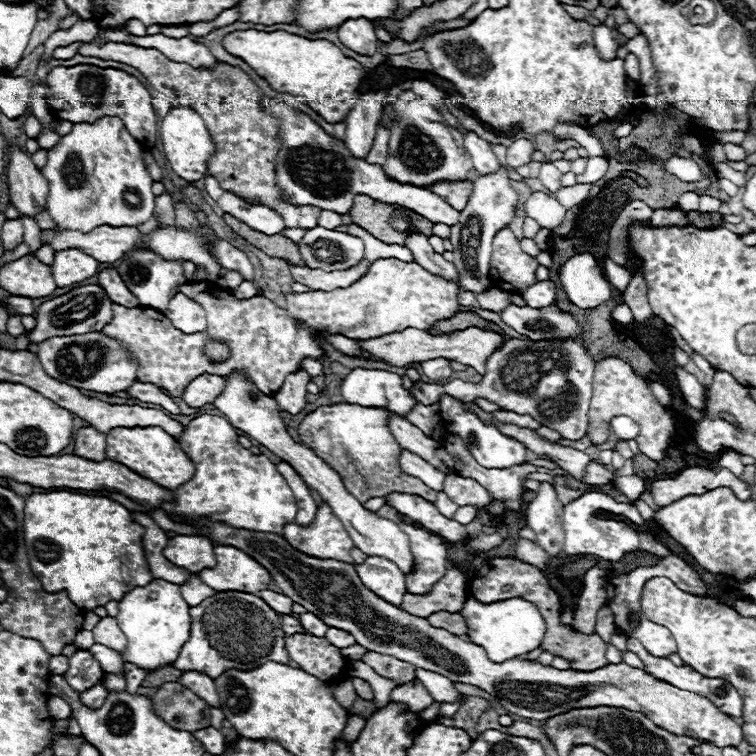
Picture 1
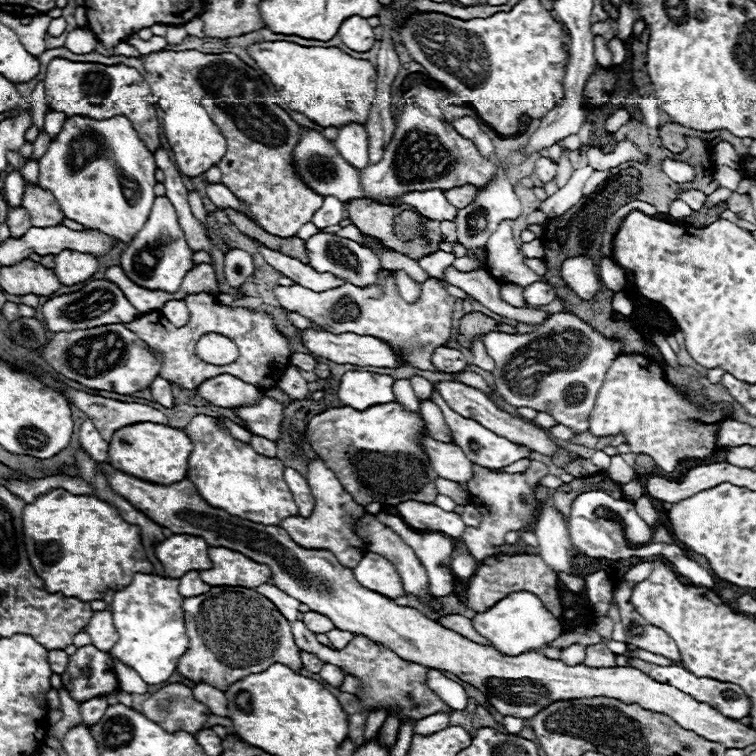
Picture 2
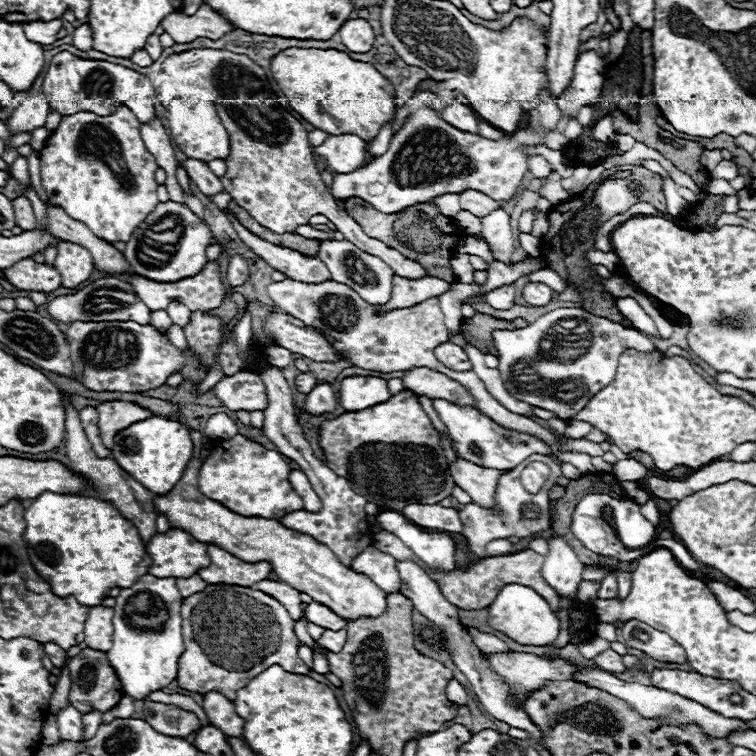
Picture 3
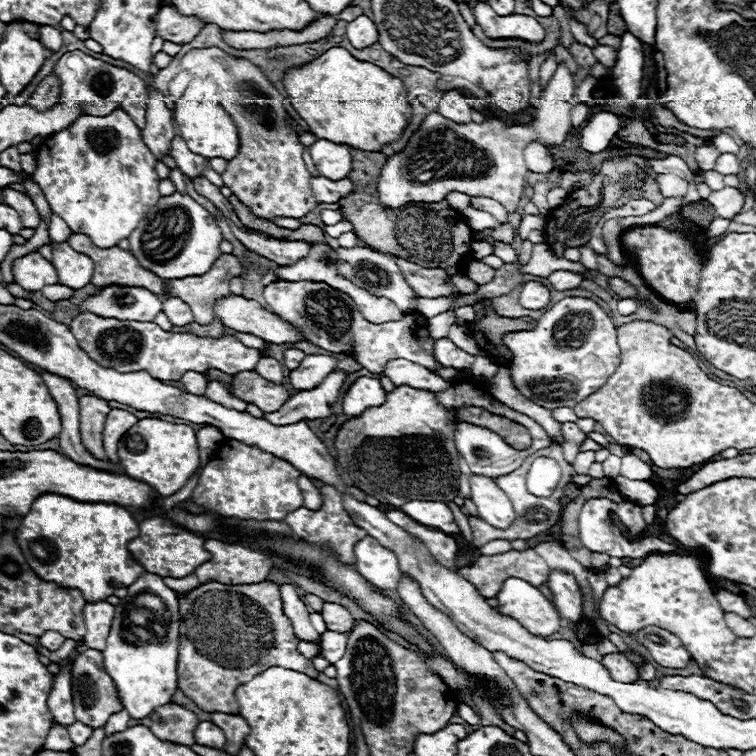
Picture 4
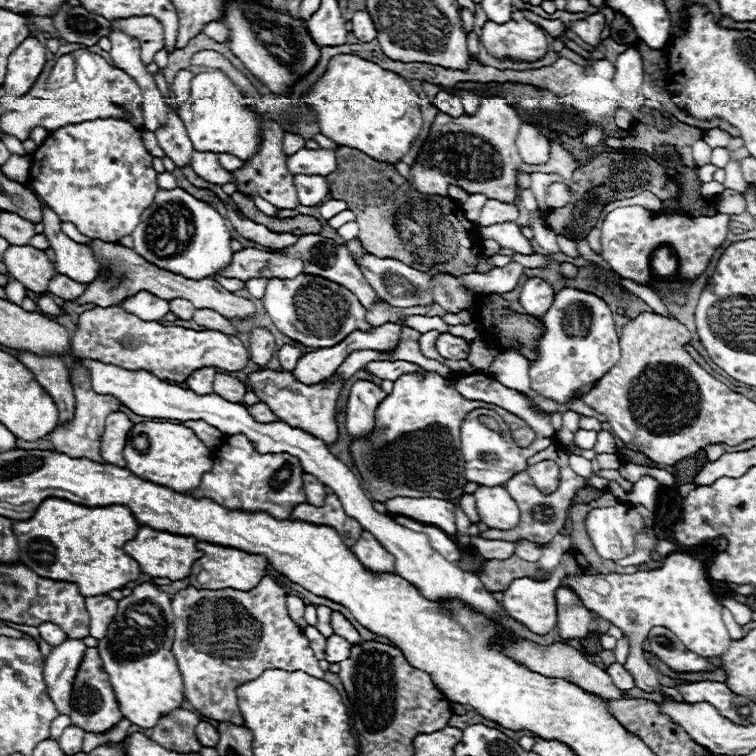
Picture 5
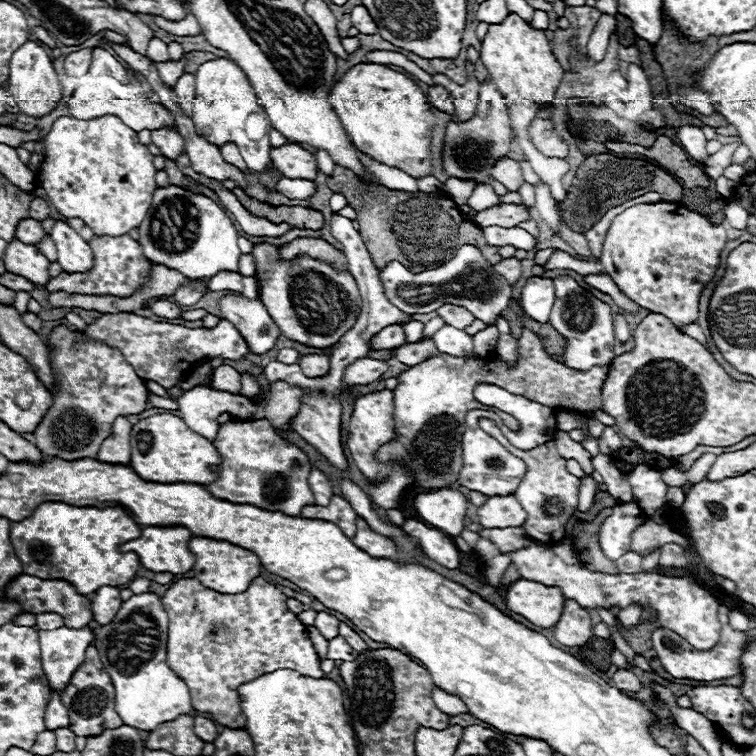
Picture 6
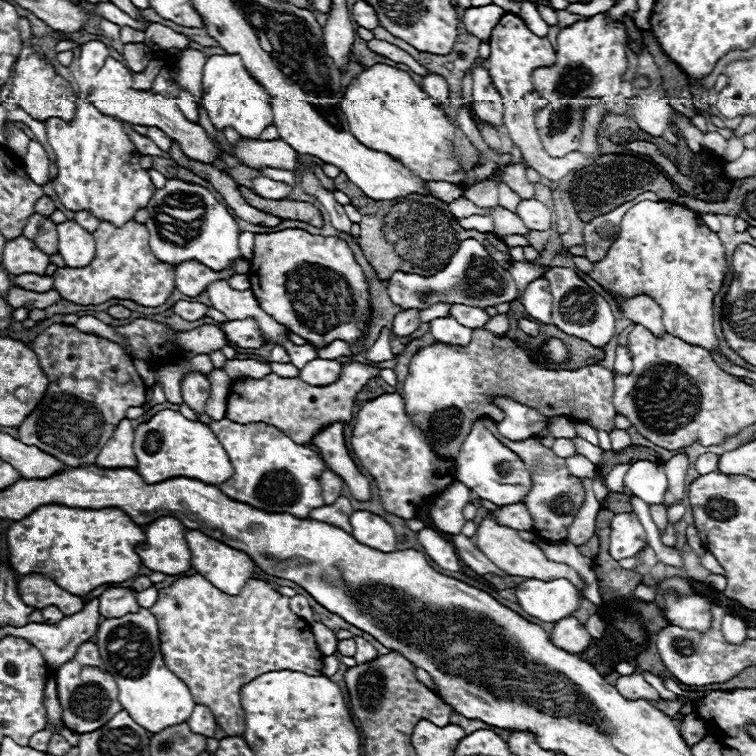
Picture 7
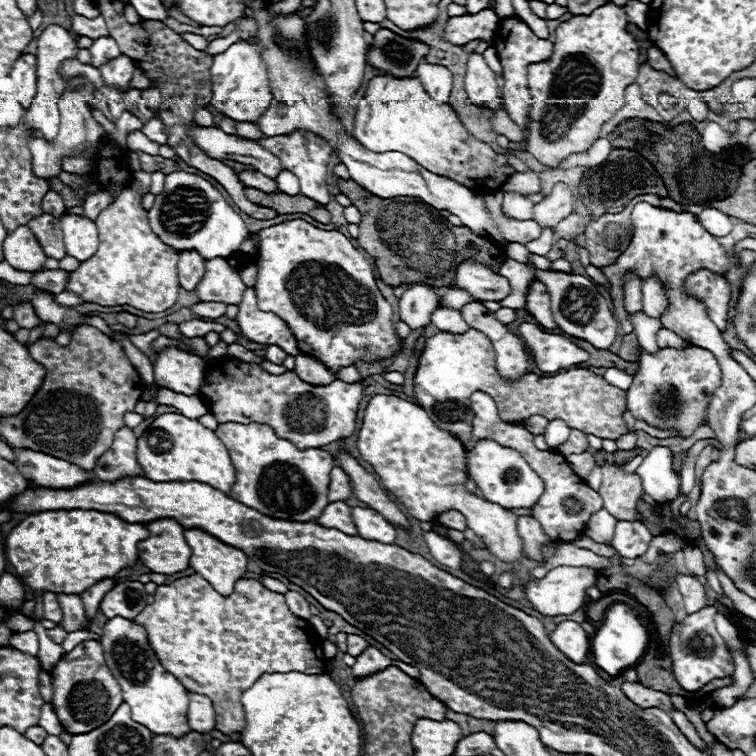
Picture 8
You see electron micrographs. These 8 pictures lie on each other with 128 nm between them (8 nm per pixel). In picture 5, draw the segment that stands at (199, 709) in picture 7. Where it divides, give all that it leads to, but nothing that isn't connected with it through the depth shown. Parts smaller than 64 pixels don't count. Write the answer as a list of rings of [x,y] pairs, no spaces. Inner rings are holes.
[[[200,722],[196,726],[196,738],[200,740],[202,746],[208,746],[208,748],[214,748],[218,744],[218,740],[220,740],[218,730],[212,724],[208,724],[208,722]]]

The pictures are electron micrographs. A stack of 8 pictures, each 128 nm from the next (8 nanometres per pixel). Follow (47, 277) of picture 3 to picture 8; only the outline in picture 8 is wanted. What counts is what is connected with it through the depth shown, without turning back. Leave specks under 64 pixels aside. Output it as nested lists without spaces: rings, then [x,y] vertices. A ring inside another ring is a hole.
[[[28,226],[16,228],[4,240],[4,260],[20,272],[40,272],[46,262],[46,254]]]

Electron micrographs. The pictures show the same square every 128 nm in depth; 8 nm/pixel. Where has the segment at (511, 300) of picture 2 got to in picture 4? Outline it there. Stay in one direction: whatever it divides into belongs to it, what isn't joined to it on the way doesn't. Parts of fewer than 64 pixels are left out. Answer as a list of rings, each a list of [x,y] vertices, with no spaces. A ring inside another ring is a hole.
[[[440,296],[440,298],[420,298],[418,302],[418,312],[424,314],[426,318],[432,318],[444,310],[450,308],[450,304],[456,300],[458,296]]]

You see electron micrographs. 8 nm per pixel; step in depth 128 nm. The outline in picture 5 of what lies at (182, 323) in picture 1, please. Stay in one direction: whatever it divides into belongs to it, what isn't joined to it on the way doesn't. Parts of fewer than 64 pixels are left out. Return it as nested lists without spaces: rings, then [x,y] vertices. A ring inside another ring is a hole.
[[[174,298],[174,300],[170,300],[170,312],[176,314],[180,320],[192,320],[194,310],[196,310],[196,308],[194,308],[188,300],[184,300],[184,298]]]

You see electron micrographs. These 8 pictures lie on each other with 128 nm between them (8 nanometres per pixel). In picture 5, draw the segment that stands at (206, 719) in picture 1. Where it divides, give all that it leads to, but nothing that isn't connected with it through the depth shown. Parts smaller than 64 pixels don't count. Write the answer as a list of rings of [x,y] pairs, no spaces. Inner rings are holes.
[[[178,708],[162,716],[152,728],[152,740],[162,748],[176,752],[200,752],[202,744],[198,742],[194,728],[200,722],[196,712]]]

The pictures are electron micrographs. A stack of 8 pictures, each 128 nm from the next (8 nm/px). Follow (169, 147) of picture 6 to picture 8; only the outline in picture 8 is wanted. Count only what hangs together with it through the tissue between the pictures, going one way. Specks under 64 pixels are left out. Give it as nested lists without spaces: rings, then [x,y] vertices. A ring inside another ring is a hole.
[[[160,118],[148,120],[144,124],[142,132],[148,136],[148,140],[152,140],[156,144],[166,144],[166,140],[168,140],[168,130],[166,130],[166,126],[164,126],[164,122]]]

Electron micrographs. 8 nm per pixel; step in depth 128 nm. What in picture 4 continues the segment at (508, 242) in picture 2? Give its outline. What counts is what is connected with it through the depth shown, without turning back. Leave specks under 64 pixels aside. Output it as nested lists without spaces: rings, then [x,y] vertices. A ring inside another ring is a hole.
[[[468,206],[466,210],[464,210],[464,218],[468,220],[468,226],[472,228],[472,230],[486,230],[486,228],[498,228],[500,226],[500,222],[494,218],[494,216],[490,216],[488,212],[480,212],[480,210],[474,210],[472,206]],[[556,270],[552,272],[548,278],[548,284],[554,288],[554,290],[572,290],[572,288],[578,288],[578,284],[582,282],[582,276],[574,274],[574,272],[566,272],[566,270]]]

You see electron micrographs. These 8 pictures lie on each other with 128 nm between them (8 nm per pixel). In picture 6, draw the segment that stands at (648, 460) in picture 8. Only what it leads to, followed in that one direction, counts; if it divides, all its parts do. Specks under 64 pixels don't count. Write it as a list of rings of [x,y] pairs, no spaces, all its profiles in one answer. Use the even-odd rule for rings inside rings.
[[[638,464],[628,474],[634,500],[644,510],[646,516],[652,516],[656,510],[660,510],[666,502],[668,486],[662,482],[662,474],[658,470],[652,470],[644,464]]]

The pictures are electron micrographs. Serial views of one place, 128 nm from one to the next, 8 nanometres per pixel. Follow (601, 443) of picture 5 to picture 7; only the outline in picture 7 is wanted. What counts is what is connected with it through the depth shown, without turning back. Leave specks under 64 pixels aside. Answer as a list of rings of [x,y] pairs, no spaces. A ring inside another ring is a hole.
[[[612,430],[608,436],[610,436],[610,442],[612,442],[612,450],[614,452],[620,452],[620,450],[624,450],[624,448],[628,448],[632,444],[626,430]]]

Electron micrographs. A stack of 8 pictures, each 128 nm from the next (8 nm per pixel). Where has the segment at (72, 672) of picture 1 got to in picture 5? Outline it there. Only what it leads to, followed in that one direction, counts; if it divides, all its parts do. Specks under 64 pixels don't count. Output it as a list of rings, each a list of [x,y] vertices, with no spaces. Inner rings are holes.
[[[88,648],[84,652],[82,664],[76,672],[76,680],[74,680],[74,688],[72,688],[72,714],[70,714],[70,720],[72,720],[74,726],[84,728],[84,732],[106,732],[120,718],[122,718],[122,712],[118,708],[118,702],[116,702],[114,690],[110,686],[108,674],[102,668],[100,652],[98,652],[98,648]]]

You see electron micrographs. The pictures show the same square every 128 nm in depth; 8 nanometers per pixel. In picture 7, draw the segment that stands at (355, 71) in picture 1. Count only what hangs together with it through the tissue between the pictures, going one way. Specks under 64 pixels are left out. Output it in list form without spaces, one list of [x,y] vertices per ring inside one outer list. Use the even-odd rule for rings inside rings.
[[[374,64],[348,84],[340,106],[350,132],[366,148],[390,154],[426,182],[444,180],[458,184],[464,178],[464,172],[458,170],[458,162],[452,154],[452,122],[438,104],[420,90],[408,72],[386,64]]]

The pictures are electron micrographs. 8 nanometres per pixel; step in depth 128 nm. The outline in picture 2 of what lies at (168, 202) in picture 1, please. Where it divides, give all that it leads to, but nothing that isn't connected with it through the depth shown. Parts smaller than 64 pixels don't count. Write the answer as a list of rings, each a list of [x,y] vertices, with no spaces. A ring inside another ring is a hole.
[[[156,198],[156,204],[152,206],[148,222],[134,236],[130,246],[124,250],[120,266],[134,284],[148,288],[148,290],[160,290],[160,292],[174,294],[182,286],[184,274],[194,268],[192,254],[194,252],[188,248],[184,240],[184,232],[178,224],[174,206],[168,204],[166,198]]]

